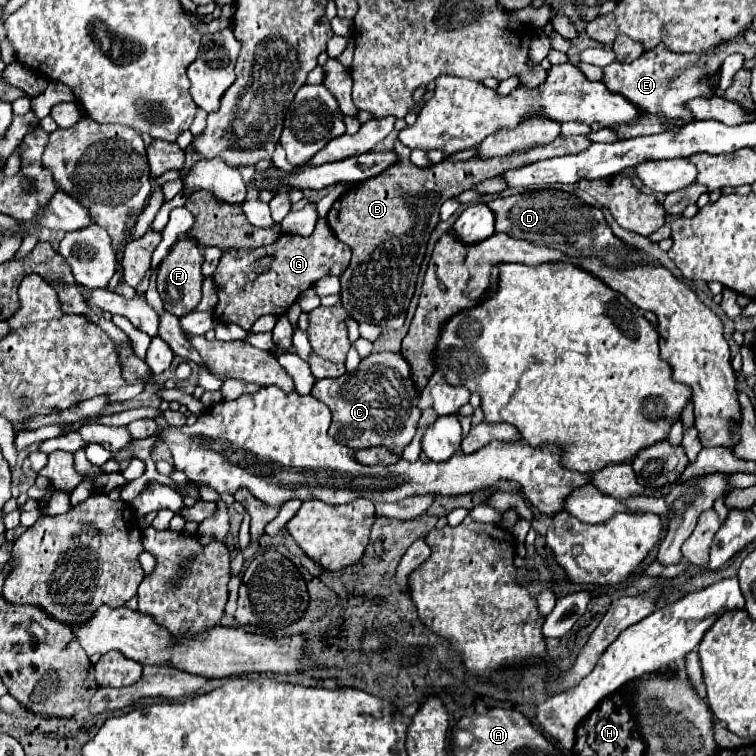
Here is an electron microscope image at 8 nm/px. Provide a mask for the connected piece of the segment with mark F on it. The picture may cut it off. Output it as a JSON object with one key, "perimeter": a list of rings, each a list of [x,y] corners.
{"perimeter":[[[182,235],[174,247],[170,249],[170,253],[164,257],[164,261],[158,265],[158,277],[156,277],[156,289],[164,301],[164,307],[168,313],[176,315],[176,317],[182,317],[190,311],[196,309],[196,305],[200,303],[200,287],[202,287],[202,281],[204,281],[204,275],[200,271],[202,267],[202,261],[204,261],[204,253],[202,249],[198,247],[196,239],[188,239],[188,235]]]}

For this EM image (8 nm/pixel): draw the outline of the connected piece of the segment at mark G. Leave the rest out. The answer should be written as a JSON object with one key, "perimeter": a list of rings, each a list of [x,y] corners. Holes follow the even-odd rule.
{"perimeter":[[[318,219],[316,227],[314,227],[314,233],[310,237],[282,233],[280,239],[276,243],[272,243],[272,245],[264,245],[264,247],[258,247],[258,249],[252,249],[252,251],[238,249],[234,253],[224,253],[222,259],[220,259],[218,271],[214,273],[214,281],[216,281],[216,287],[218,287],[218,299],[220,299],[218,305],[216,305],[216,309],[214,309],[214,315],[222,323],[238,323],[242,329],[248,331],[252,327],[252,323],[258,317],[262,317],[262,315],[268,315],[268,313],[272,313],[272,315],[284,315],[288,311],[288,307],[300,297],[302,291],[310,289],[318,279],[322,279],[326,275],[342,275],[346,271],[348,263],[350,263],[350,249],[332,235],[332,229],[328,227],[326,219]],[[262,255],[274,255],[276,257],[276,261],[270,265],[268,271],[260,271],[256,275],[250,275],[252,279],[248,275],[244,275],[244,279],[236,279],[236,281],[230,279],[232,275],[230,275],[228,267],[234,265],[234,261],[228,261],[226,257],[262,257]]]}

